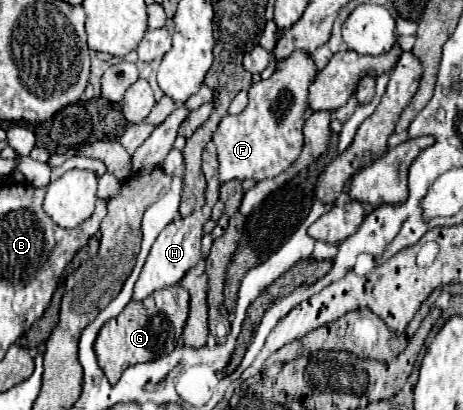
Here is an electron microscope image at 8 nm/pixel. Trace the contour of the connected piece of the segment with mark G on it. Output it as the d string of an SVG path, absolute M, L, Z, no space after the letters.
M168 286L142 302L128 302L116 318L108 320L100 328L94 342L94 352L98 358L98 366L104 370L110 384L116 384L126 368L156 360L174 350L180 328L188 318L188 298L190 296L182 286Z

